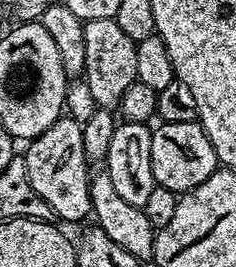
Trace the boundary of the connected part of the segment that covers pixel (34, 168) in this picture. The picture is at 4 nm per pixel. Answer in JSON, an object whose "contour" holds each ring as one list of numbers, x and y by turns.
{"contour":[[68,117,57,119,51,129,28,140,26,147,29,148,23,152,23,158,34,196,45,203,54,216,58,215,69,223,88,220,93,209,89,192,91,164,83,153,81,124]]}

